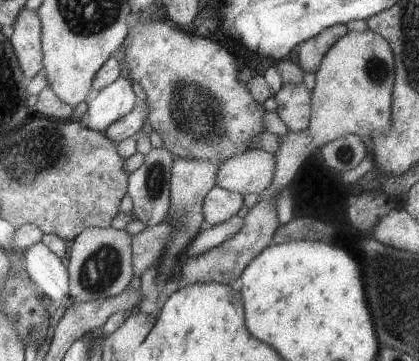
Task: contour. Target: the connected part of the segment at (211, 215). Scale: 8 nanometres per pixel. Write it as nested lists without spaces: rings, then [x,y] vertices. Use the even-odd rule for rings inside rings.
[[[216,185],[206,193],[203,204],[204,219],[209,225],[220,224],[233,215],[237,216],[241,207],[243,195],[237,195]]]

